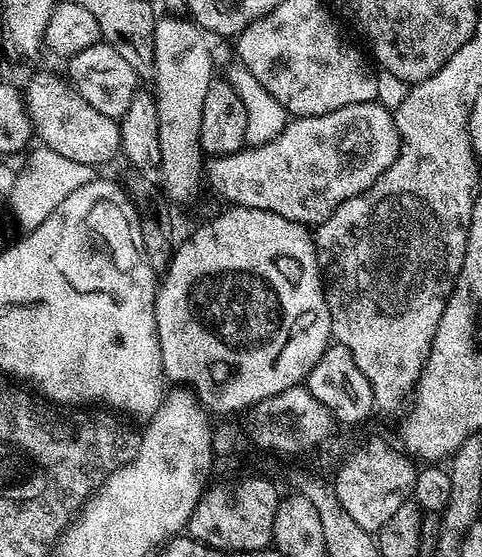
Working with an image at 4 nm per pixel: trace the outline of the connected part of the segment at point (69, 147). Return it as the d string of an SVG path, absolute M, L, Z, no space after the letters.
M43 71L33 76L27 83L27 91L25 87L22 92L34 134L42 146L61 153L61 157L98 168L99 163L120 154L119 124L103 113L97 113L97 109L93 109L93 105L89 105L62 74L59 75Z

